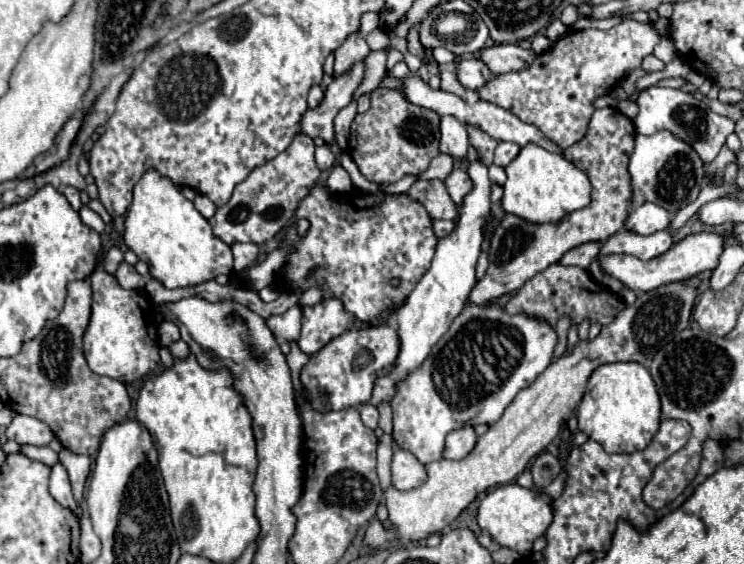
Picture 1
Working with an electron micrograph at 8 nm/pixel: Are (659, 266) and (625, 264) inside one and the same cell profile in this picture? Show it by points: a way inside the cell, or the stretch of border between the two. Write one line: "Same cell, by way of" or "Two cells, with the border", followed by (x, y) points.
Same cell, by way of (655, 275)

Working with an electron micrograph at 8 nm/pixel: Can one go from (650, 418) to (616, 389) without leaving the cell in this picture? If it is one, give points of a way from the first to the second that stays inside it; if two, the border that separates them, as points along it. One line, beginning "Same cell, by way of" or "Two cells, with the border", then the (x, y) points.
Same cell, by way of (648, 420)

